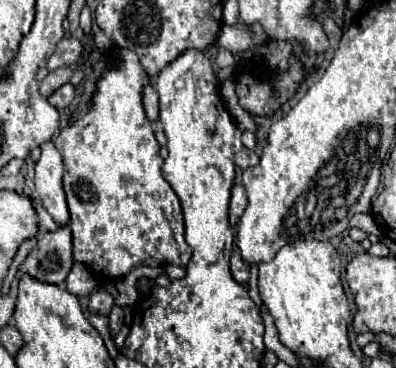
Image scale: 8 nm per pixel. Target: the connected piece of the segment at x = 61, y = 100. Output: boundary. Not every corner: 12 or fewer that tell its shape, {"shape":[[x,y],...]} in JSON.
{"shape":[[65,83],[49,97],[57,109],[71,105],[75,87]]}

